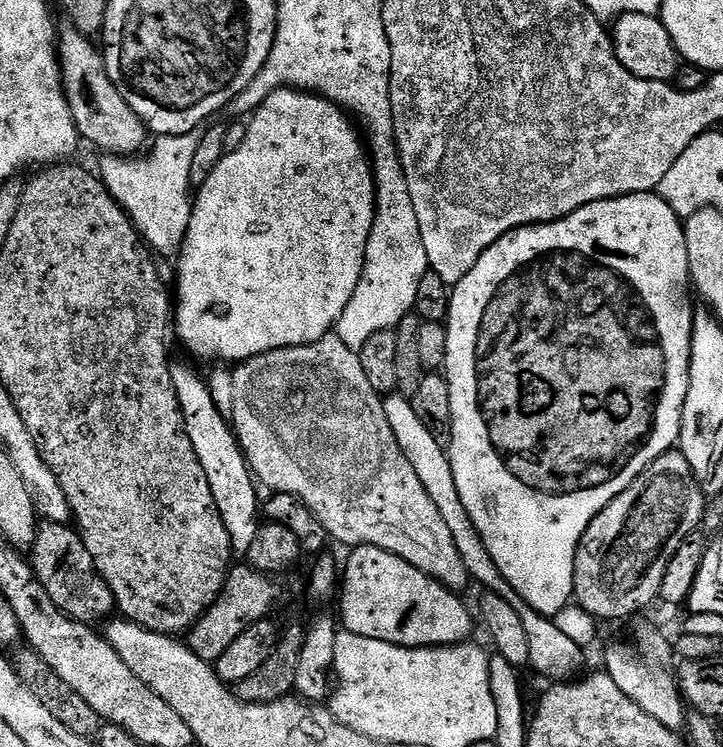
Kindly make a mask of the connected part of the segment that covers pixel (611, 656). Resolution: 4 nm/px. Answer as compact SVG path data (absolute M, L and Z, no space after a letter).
M640 628L636 632L636 644L640 647L640 660L628 648L612 648L608 652L608 665L606 671L610 678L614 678L618 690L630 698L646 712L650 718L656 718L668 729L683 731L686 726L687 713L680 694L679 685L672 672L668 668L671 660L674 660L674 648L670 640L660 632L652 628Z

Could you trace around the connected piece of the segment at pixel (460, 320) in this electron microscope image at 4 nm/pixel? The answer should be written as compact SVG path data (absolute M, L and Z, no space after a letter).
M635 192L632 196L616 196L612 200L599 200L590 206L582 206L582 210L574 210L574 214L563 216L560 220L555 220L549 224L529 224L527 228L515 228L514 231L508 232L494 246L490 246L474 262L474 270L462 278L450 292L451 300L448 304L448 317L446 327L448 337L446 338L446 362L443 371L446 373L446 379L450 386L450 410L452 411L452 442L448 448L448 457L454 470L454 482L458 485L458 494L462 494L462 503L466 505L466 510L470 514L470 522L474 522L474 530L486 542L486 550L490 550L490 558L502 570L506 578L508 588L521 596L529 603L530 607L546 617L555 618L561 610L569 607L574 593L574 558L580 545L582 534L590 526L592 519L596 517L601 510L608 505L622 490L629 488L636 479L644 475L645 470L653 464L658 457L664 452L673 451L674 445L680 438L680 423L682 422L682 410L686 402L688 393L688 367L692 361L692 317L694 307L688 301L688 292L690 296L690 277L688 275L688 259L686 258L686 238L684 237L684 226L681 217L666 206L666 202L658 194L651 192Z

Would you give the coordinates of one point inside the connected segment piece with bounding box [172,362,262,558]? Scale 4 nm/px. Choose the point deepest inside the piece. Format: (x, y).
(231, 481)

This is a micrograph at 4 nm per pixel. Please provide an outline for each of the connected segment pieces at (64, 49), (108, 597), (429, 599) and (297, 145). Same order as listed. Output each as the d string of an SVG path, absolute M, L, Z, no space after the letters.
M65 26L59 29L56 55L60 62L60 80L64 84L66 102L70 106L74 126L80 131L81 141L88 143L89 140L94 147L101 148L101 153L128 158L143 149L140 147L144 139L149 139L150 133L138 114L130 110L126 98L118 94L118 86L110 82L104 53L92 44L93 41L76 28Z
M53 520L41 523L30 549L30 563L38 582L42 582L46 594L50 594L50 602L72 620L92 626L97 623L95 620L107 621L113 615L111 612L116 608L114 594L98 574L94 558L90 558L90 550L86 550L86 542L75 527Z
M361 544L349 552L352 553L348 556L348 565L345 568L343 565L342 568L342 595L339 597L338 616L342 621L343 631L353 632L362 638L390 642L403 648L443 648L465 643L471 637L468 635L472 632L472 616L453 589L444 587L437 580L431 580L429 576L410 566L410 562L378 546Z
M277 88L275 92L270 94L270 98L266 98L266 102L262 102L262 106L252 113L247 125L246 138L242 138L242 146L225 151L224 157L218 162L218 166L214 166L210 178L206 178L204 185L195 193L192 201L192 213L190 214L190 226L184 239L184 247L180 249L178 263L175 265L174 336L175 339L176 336L180 339L181 346L190 355L197 356L200 360L216 360L212 362L230 362L226 360L232 360L231 362L239 362L254 358L258 354L266 354L270 350L293 348L310 342L318 342L318 338L329 335L335 329L336 320L342 318L342 310L346 310L346 302L350 302L350 297L354 294L354 286L358 286L358 278L362 278L362 266L366 258L366 242L370 238L370 226L376 217L376 183L372 177L370 157L366 151L365 141L362 139L353 117L345 112L343 108L338 107L334 102L330 102L326 97L317 96L311 92L297 92L294 88Z

